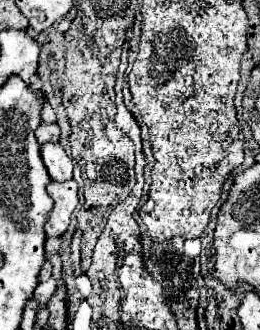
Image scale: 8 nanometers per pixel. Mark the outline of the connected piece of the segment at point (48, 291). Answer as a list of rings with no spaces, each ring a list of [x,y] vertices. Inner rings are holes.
[[[50,277],[45,282],[40,282],[34,291],[34,299],[42,304],[47,305],[49,299],[53,296],[56,289],[56,281]]]

